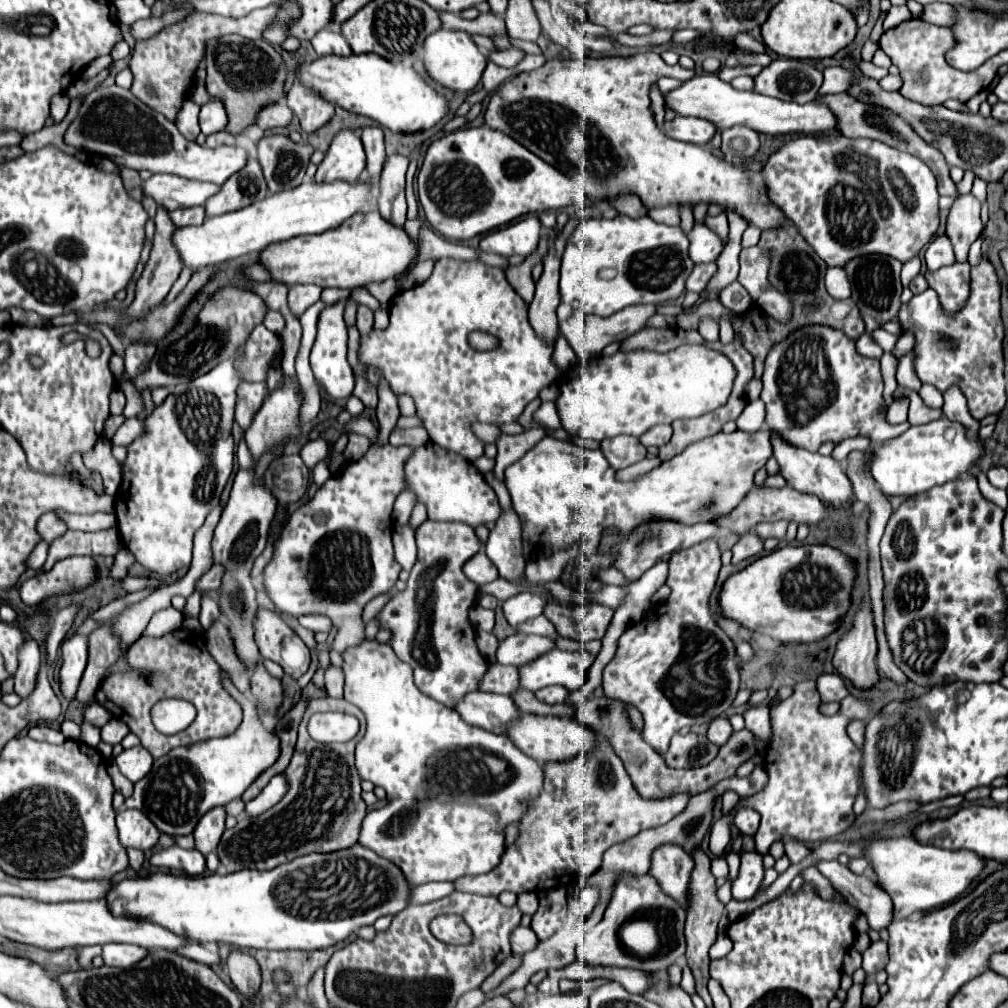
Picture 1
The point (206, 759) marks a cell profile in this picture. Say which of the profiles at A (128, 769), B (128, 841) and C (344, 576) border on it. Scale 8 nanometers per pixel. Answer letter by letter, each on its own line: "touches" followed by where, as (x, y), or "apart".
A: touches (142, 778)
B: touches (147, 817)
C: apart

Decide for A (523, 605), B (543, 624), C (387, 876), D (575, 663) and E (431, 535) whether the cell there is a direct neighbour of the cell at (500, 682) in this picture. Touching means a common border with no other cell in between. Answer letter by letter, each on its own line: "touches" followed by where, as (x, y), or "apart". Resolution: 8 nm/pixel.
A: apart
B: apart
C: apart
D: touches (518, 677)
E: touches (482, 676)

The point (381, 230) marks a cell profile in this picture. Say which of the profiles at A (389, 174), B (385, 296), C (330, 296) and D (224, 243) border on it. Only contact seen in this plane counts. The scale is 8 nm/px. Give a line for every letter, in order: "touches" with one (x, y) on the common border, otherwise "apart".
A: touches (388, 220)
B: touches (380, 282)
C: touches (336, 287)
D: touches (320, 232)

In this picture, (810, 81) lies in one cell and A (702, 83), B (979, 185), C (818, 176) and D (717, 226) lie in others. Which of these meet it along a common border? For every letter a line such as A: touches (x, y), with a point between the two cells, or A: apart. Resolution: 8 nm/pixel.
A: touches (783, 99)
B: apart
C: apart
D: apart

